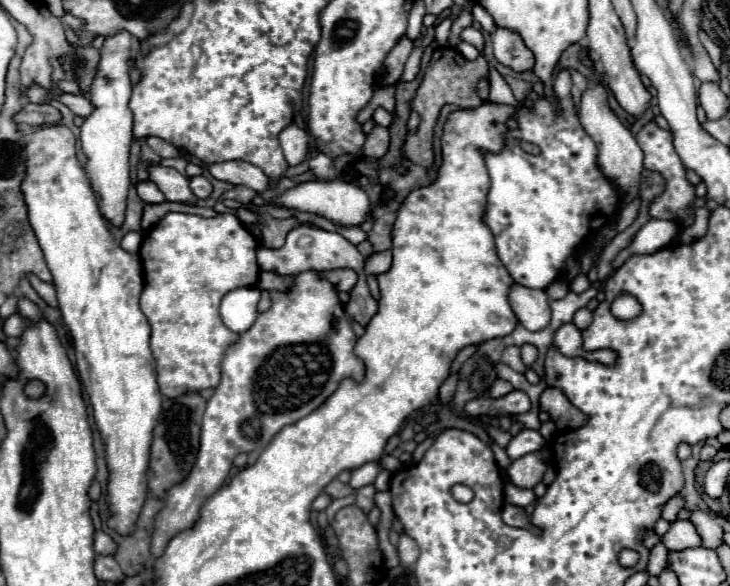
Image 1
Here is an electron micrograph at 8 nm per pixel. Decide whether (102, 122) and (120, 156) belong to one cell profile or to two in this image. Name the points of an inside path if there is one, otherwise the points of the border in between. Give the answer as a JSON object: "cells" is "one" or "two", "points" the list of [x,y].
{"cells":"one","points":[[112,139]]}

